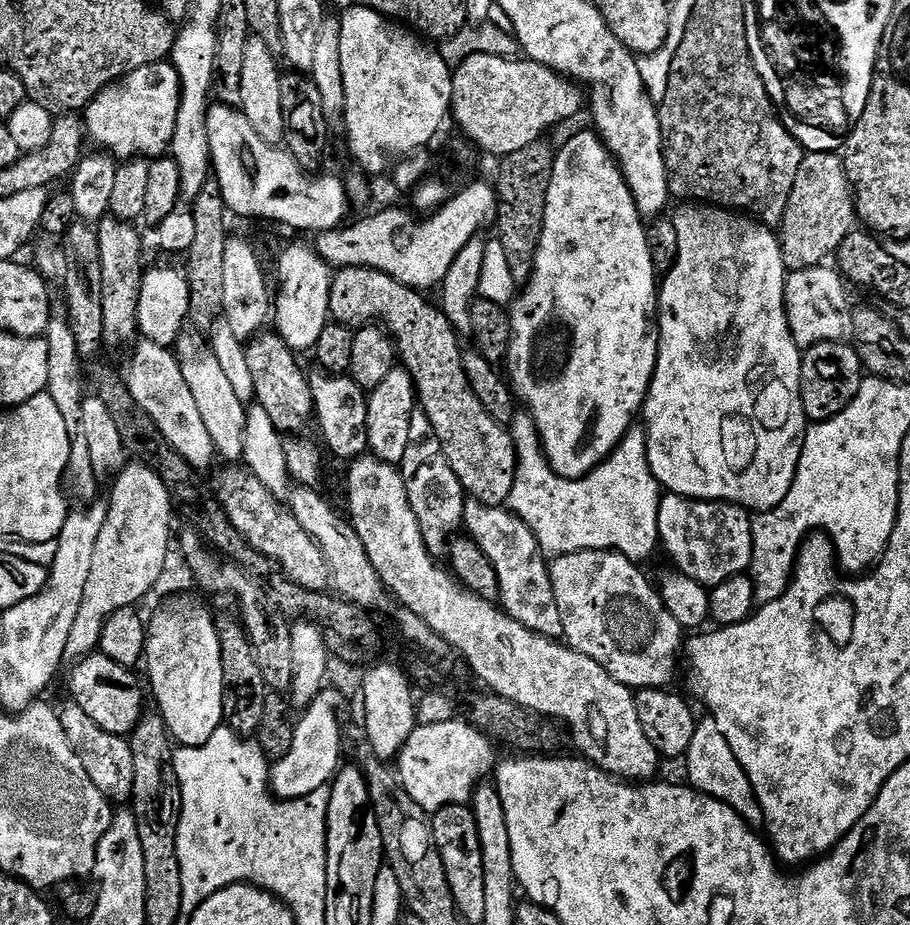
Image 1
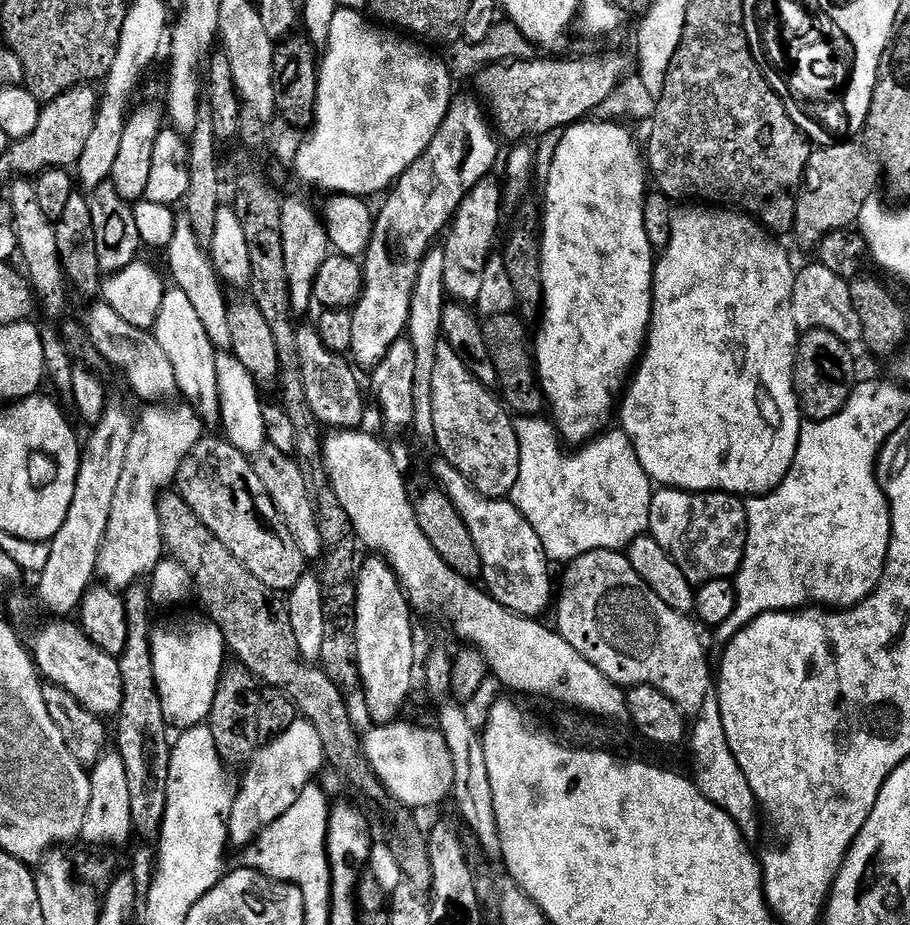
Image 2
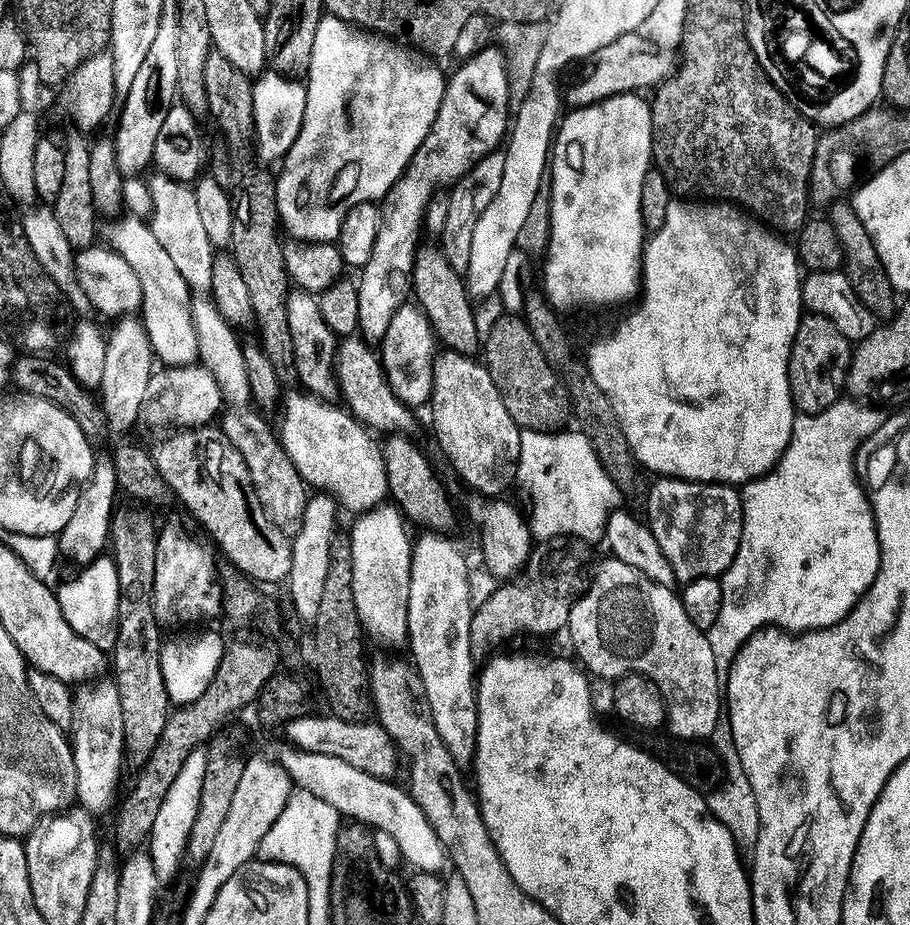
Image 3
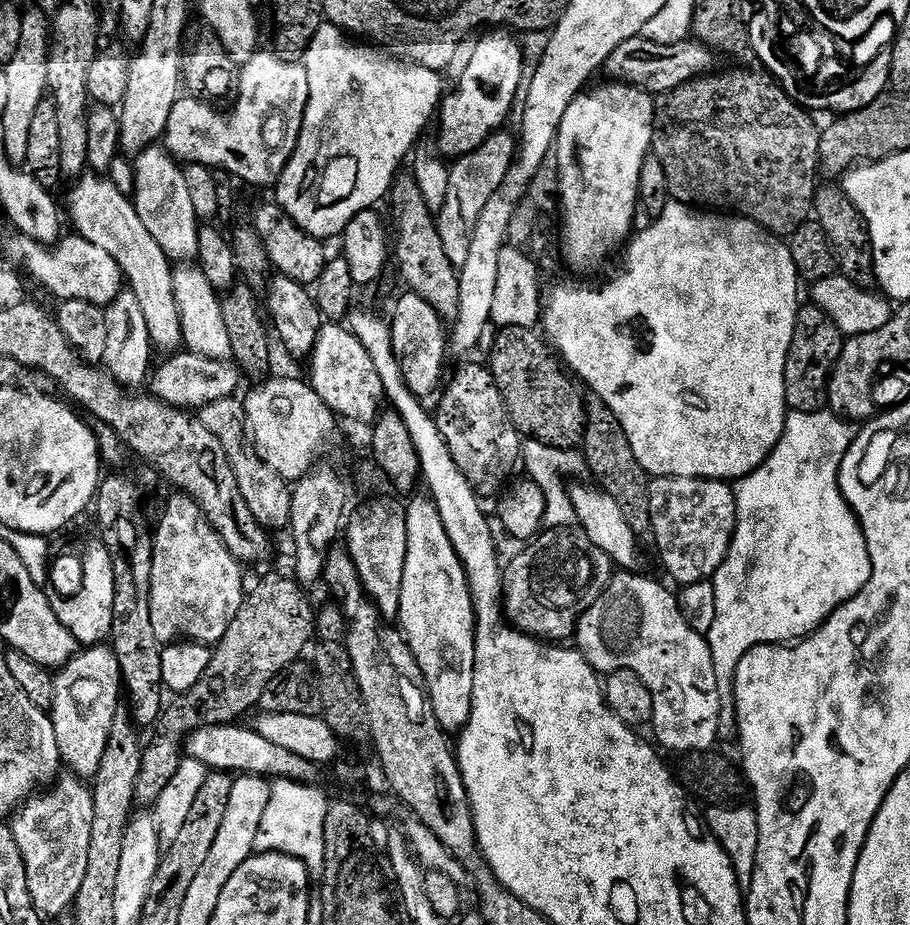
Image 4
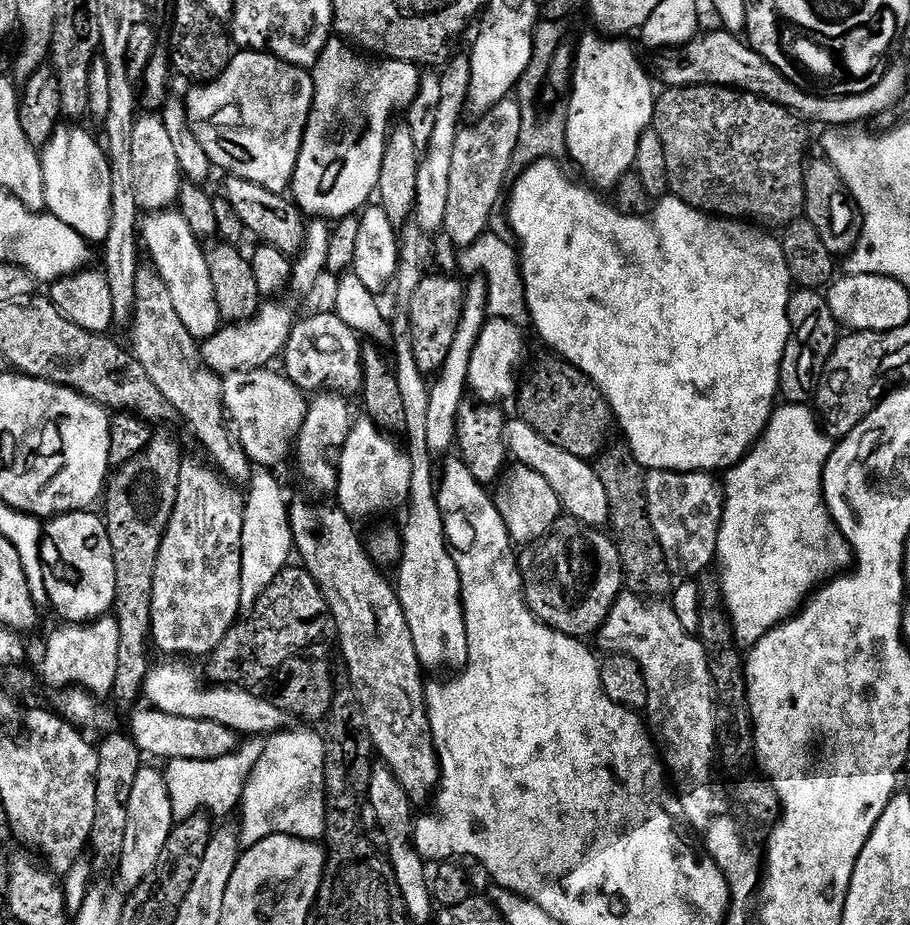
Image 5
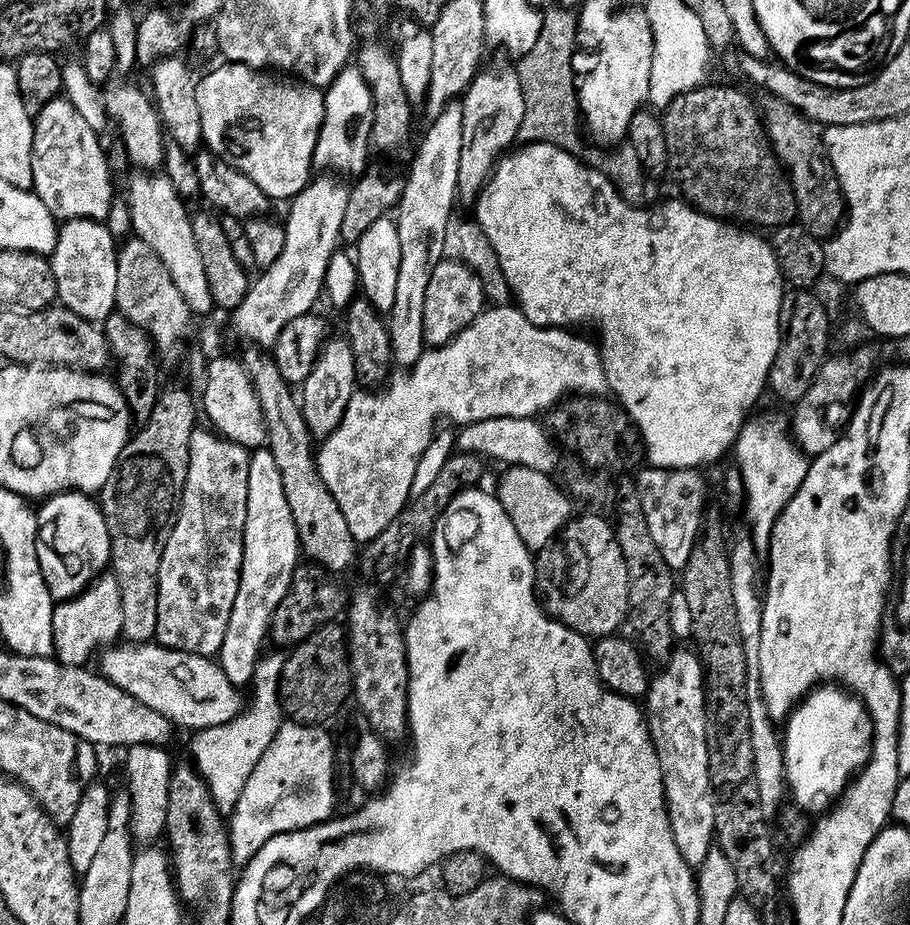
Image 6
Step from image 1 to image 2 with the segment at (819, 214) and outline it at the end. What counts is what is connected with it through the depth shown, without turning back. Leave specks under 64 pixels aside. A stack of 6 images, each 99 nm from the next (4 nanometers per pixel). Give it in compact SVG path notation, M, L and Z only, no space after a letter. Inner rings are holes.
M837 142L817 147L808 159L804 182L796 198L794 236L804 244L815 246L826 234L851 229L859 221L862 206L877 195L879 184L882 184L882 165L862 145Z

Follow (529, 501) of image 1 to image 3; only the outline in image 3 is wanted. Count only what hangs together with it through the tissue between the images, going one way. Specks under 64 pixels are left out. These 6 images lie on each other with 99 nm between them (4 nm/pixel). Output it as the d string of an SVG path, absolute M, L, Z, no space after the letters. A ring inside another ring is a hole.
M565 430L559 433L523 431L522 452L519 455L519 474L517 483L529 496L532 504L529 527L532 529L533 539L539 543L556 540L558 537L586 541L590 546L605 539L609 520L613 513L622 507L623 489L609 476L603 466L593 444L579 430Z

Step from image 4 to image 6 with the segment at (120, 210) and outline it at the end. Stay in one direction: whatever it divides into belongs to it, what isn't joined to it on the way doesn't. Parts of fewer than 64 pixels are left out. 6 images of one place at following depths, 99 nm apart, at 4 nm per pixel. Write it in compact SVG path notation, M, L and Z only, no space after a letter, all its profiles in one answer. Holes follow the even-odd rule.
M57 98L35 117L34 123L34 191L52 211L57 221L107 221L114 203L110 156L100 145L101 137L78 114L71 102Z

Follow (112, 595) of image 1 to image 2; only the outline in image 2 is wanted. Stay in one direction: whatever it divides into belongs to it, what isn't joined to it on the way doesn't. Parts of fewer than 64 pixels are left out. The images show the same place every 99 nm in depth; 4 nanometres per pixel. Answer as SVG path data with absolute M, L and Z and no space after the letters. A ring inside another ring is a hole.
M187 402L179 403L145 407L145 412L138 416L132 429L130 446L126 450L126 462L122 466L122 479L118 482L118 490L114 490L114 502L110 505L110 522L106 522L106 534L96 563L97 577L113 590L123 590L151 577L154 569L165 559L166 549L162 538L162 522L158 520L158 502L162 493L173 487L186 454L190 454L190 450L206 432L206 425L197 416L196 409Z

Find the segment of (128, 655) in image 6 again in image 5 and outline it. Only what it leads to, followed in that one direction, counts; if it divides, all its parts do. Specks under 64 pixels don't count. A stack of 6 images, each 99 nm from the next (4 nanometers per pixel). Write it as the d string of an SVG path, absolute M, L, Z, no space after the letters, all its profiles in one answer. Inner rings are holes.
M168 662L172 664L164 664L161 668L153 667L151 671L149 671L148 676L144 679L144 691L143 695L146 697L148 696L147 703L151 705L151 707L156 708L160 712L165 712L166 714L174 714L178 718L198 718L199 720L205 720L206 722L218 722L218 726L226 726L232 732L239 734L241 737L244 738L251 738L251 737L259 737L259 738L267 738L271 736L273 733L283 732L285 729L289 727L290 718L284 713L282 710L278 710L278 706L274 706L271 702L265 698L263 695L255 696L255 691L249 690L247 687L244 686L207 686L208 688L204 688L205 681L201 679L199 680L198 677L195 676L194 673L191 672L190 669L187 668L187 663L184 662Z

